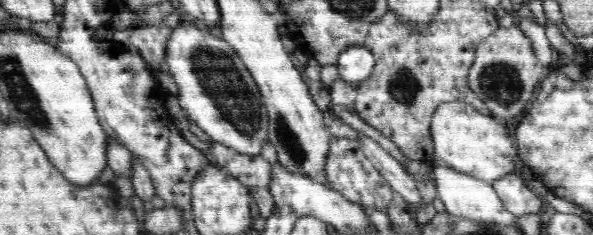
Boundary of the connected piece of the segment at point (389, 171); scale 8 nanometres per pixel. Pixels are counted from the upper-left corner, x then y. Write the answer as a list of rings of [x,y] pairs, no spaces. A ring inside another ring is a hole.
[[[359,133],[356,141],[361,147],[364,155],[371,161],[371,165],[385,178],[392,190],[401,195],[409,204],[417,207],[423,206],[422,194],[415,187],[415,181],[408,176],[406,168],[397,160],[381,148],[375,140],[369,136]]]

